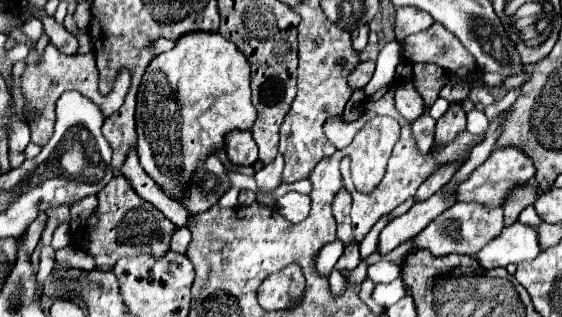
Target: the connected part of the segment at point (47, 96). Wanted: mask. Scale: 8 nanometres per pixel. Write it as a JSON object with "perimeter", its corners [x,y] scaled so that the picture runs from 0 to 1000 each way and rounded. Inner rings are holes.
{"perimeter":[[[87,139],[80,151],[80,170],[77,170],[73,202],[66,202],[66,189],[69,189],[69,177],[59,158],[52,170],[52,183],[48,183],[48,221],[44,221],[37,259],[41,259],[44,328],[48,334],[59,334],[59,341],[66,341],[73,353],[73,372],[55,391],[55,442],[62,454],[69,454],[69,461],[80,461],[80,448],[87,448],[87,435],[94,423],[94,397],[98,397],[98,322],[101,322],[101,309],[112,290],[119,290],[119,284],[144,290],[162,322],[169,322],[180,341],[183,372],[190,372],[194,360],[205,353],[208,334],[219,328],[219,309],[222,309],[222,297],[233,278],[233,221],[219,218],[210,237],[210,256],[203,268],[203,284],[194,293],[194,303],[180,303],[176,284],[173,284],[173,215],[169,215],[169,189],[165,189],[165,170],[162,164],[121,177],[109,170],[98,145]]]}

